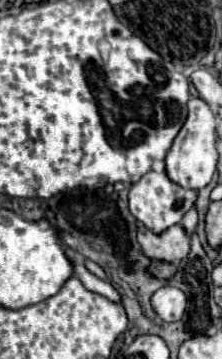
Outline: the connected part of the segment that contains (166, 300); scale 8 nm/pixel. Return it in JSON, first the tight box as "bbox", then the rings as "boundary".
{"bbox":[153,286,187,322],"boundary":[[[163,286],[161,290],[157,290],[157,294],[153,294],[153,308],[155,312],[167,320],[167,322],[175,322],[181,320],[185,310],[187,310],[187,294],[179,288],[173,286]]]}

